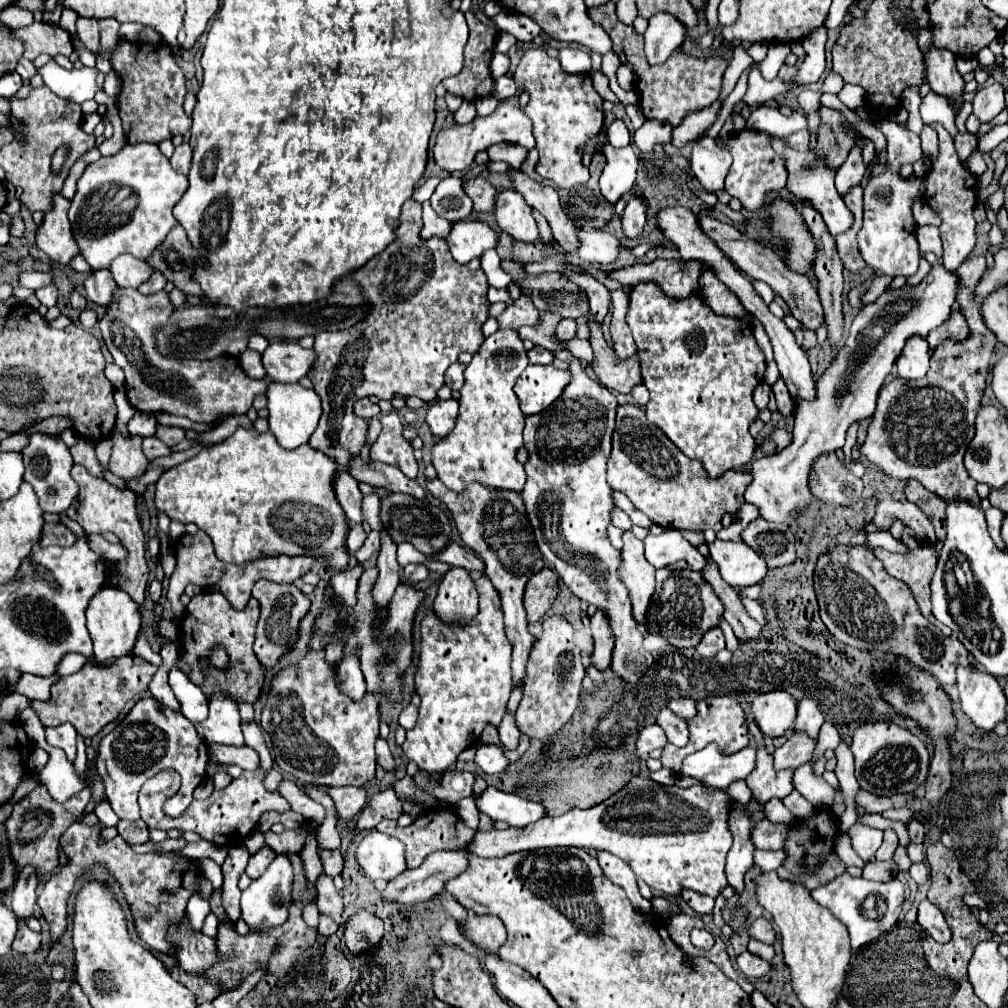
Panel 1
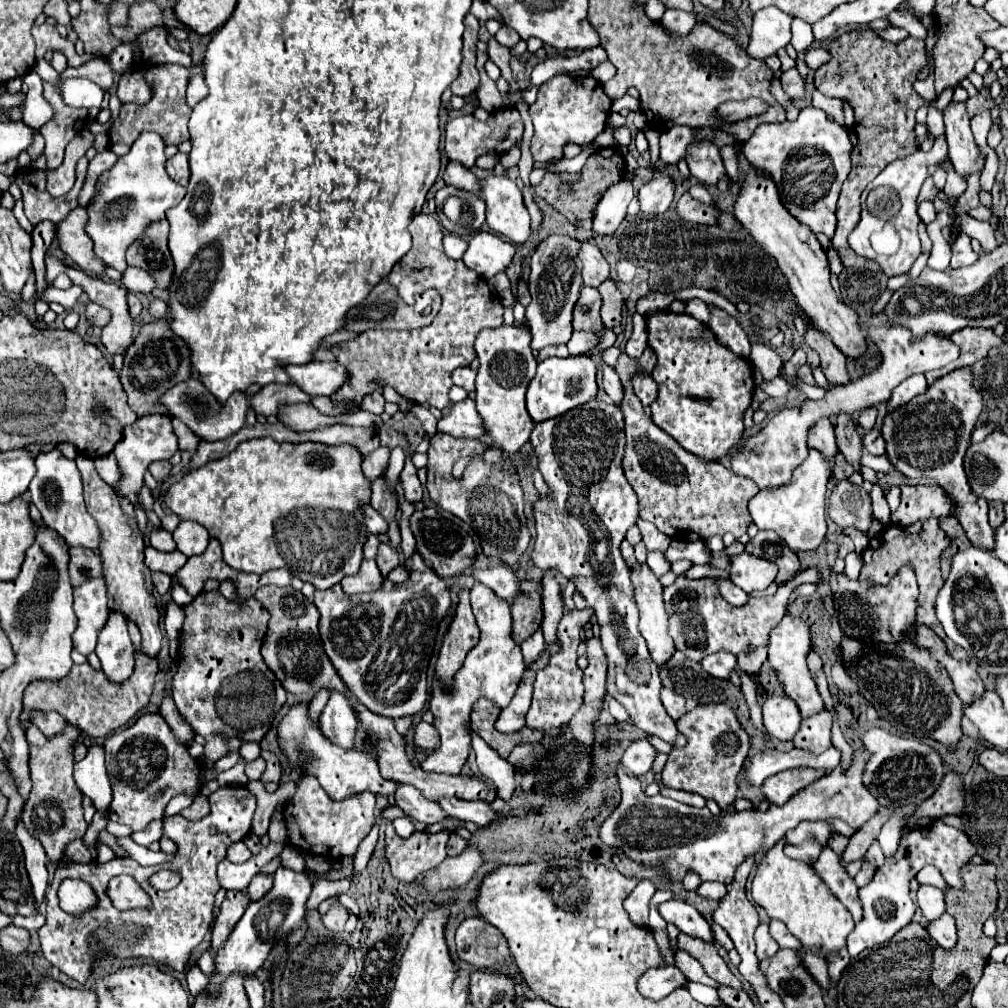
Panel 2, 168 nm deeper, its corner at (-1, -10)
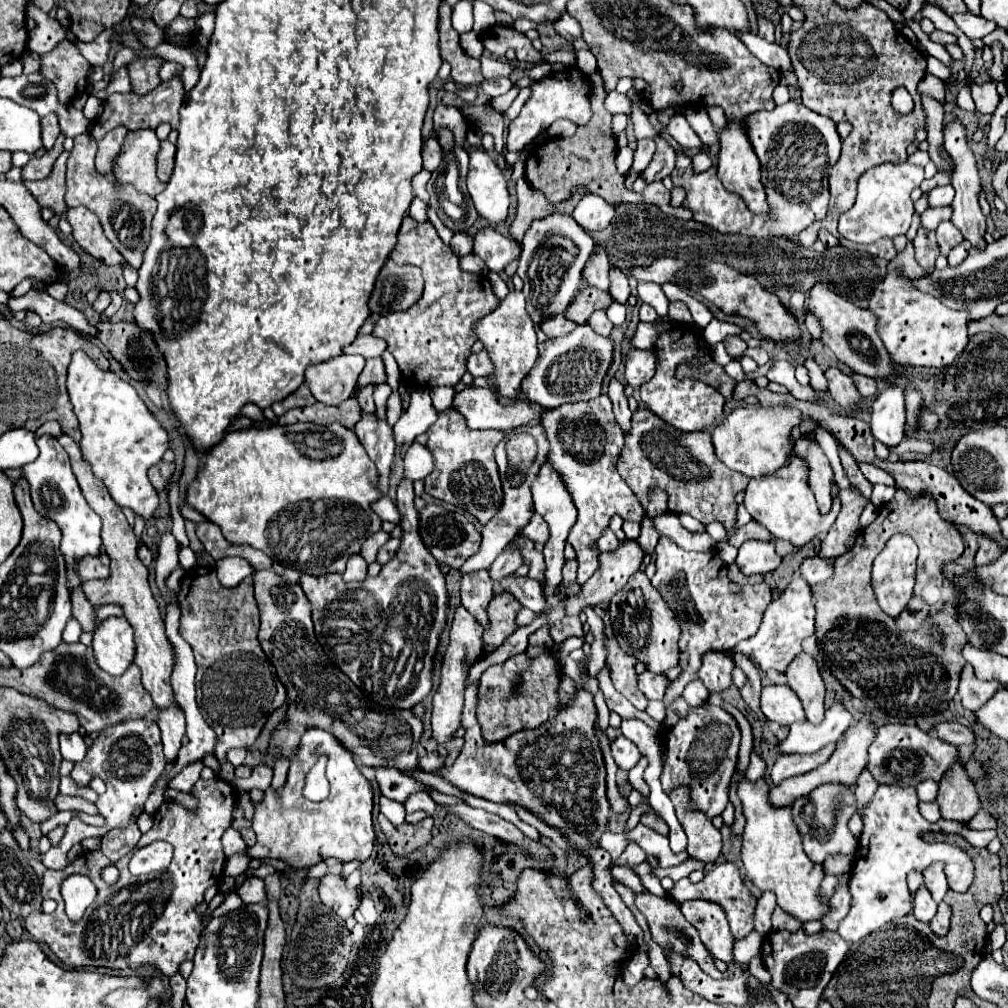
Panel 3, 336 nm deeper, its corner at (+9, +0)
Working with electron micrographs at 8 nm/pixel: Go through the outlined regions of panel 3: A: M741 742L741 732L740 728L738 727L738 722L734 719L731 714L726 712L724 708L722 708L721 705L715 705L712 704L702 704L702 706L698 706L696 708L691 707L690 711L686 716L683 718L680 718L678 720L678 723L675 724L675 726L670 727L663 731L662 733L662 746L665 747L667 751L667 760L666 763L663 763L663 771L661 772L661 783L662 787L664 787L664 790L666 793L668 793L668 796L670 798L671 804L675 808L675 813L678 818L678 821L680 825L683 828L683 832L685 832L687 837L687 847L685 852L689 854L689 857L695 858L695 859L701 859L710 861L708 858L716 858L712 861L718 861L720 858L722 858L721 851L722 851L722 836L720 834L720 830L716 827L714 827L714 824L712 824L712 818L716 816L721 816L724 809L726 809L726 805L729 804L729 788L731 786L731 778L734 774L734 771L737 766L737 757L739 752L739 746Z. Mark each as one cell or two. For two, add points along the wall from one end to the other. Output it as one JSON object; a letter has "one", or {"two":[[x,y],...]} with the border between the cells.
{"A":{"two":[[668,793],[677,785],[687,785],[690,788],[692,805],[703,811],[711,819]]}}

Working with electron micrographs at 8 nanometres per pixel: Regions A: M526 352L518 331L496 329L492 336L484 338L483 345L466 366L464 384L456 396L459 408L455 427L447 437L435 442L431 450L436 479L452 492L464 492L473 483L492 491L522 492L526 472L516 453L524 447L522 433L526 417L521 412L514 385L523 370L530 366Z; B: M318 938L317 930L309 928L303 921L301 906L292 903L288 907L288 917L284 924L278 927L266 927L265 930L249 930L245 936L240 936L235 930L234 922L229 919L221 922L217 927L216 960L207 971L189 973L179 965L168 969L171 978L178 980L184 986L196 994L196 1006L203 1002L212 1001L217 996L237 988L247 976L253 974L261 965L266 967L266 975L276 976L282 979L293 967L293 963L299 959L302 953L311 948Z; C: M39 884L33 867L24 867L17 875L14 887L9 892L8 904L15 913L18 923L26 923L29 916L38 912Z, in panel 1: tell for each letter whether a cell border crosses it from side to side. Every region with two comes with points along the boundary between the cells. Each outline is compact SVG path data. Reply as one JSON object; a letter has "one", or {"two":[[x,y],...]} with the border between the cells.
{"A":"one","B":"one","C":"one"}

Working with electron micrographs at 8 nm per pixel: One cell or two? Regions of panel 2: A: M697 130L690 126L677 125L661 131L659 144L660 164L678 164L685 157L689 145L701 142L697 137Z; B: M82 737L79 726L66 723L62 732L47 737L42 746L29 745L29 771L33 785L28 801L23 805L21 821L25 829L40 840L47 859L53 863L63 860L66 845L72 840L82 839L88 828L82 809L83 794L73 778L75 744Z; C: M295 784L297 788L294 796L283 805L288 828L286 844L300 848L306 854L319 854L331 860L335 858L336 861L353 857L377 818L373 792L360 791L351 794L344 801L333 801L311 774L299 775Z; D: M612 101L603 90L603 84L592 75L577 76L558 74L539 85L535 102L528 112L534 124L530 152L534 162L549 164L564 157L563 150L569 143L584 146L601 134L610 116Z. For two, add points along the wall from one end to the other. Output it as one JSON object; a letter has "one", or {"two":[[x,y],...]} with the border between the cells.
{"A":"one","B":"one","C":"one","D":"one"}

